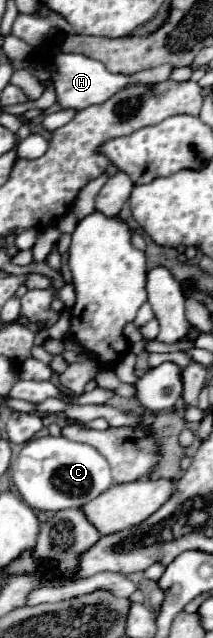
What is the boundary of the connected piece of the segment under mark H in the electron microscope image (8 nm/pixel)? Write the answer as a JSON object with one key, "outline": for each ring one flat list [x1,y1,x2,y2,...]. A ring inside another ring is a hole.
{"outline":[[57,53,53,57,53,61,51,61,51,69,53,69,55,91,57,91,57,103,63,109,81,111,81,109,85,109,89,105,107,101,111,95,115,95,119,89,123,89,129,83,137,83,137,81,145,83,145,85,161,83,161,81,165,81,171,75,175,65,159,65,155,69,141,71,141,73,135,73,135,75,115,75,115,73,109,73,105,69,105,65,101,61,97,61,97,59,85,57,81,53]]}

